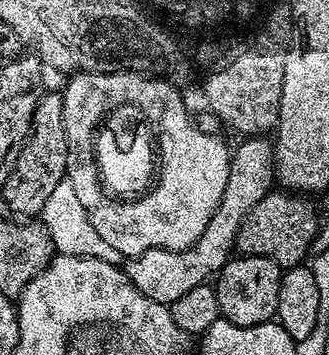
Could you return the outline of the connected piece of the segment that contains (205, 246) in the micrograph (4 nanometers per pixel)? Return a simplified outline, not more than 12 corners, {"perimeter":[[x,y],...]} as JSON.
{"perimeter":[[249,135],[229,158],[209,229],[179,251],[123,268],[169,306],[234,256],[247,211],[275,185],[274,142]]}

